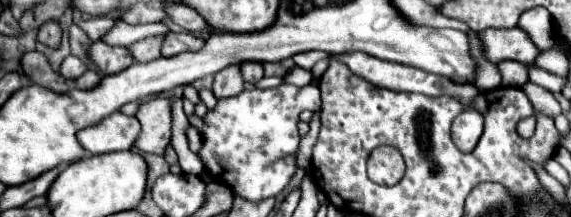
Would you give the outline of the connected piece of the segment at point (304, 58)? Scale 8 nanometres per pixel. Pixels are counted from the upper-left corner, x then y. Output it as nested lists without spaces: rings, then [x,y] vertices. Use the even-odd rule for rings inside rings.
[[[307,52],[307,54],[295,54],[295,58],[293,58],[293,62],[297,64],[297,66],[301,66],[301,68],[307,68],[307,70],[311,70],[313,68],[313,64],[317,62],[317,60],[321,60],[321,58],[327,58],[329,54],[323,54],[323,52]]]

